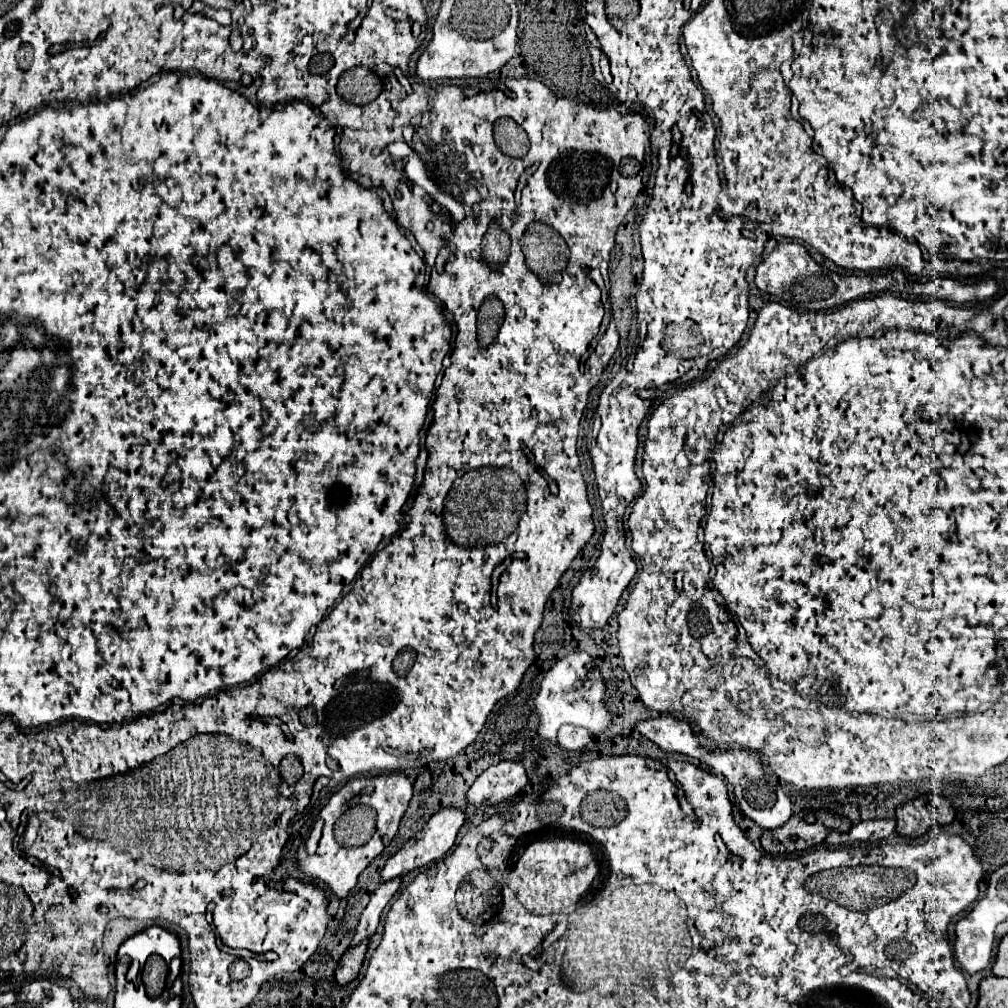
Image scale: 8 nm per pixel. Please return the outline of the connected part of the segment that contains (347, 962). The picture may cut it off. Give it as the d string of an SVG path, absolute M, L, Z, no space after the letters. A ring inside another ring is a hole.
M363 940L363 942L359 942L357 946L351 946L351 948L343 954L343 958L341 958L341 962L339 962L337 970L335 970L335 980L337 980L337 984L345 986L347 982L353 982L353 980L357 978L359 968L361 968L361 964L363 964L363 960L365 960L367 946L369 946L369 940Z

